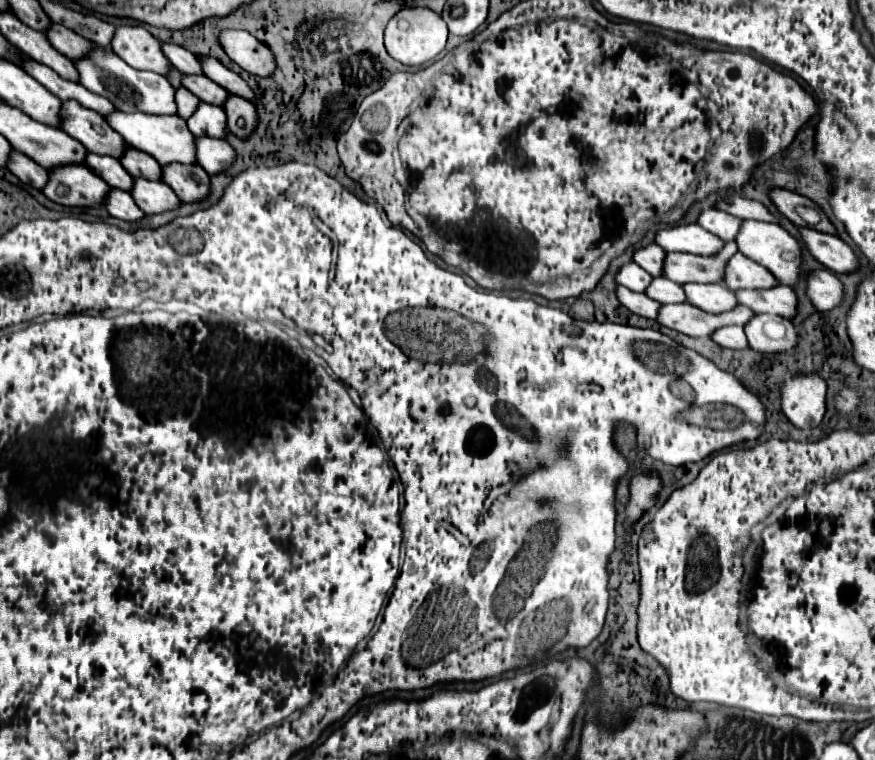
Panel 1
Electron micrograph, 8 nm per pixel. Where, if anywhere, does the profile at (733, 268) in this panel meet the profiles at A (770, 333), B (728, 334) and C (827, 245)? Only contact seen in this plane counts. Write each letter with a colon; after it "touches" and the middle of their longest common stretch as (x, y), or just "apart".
A: apart
B: apart
C: apart

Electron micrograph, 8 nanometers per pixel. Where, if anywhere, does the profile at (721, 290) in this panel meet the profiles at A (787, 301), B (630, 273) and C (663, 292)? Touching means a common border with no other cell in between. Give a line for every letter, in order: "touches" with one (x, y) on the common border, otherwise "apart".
A: touches (736, 297)
B: apart
C: touches (684, 292)

